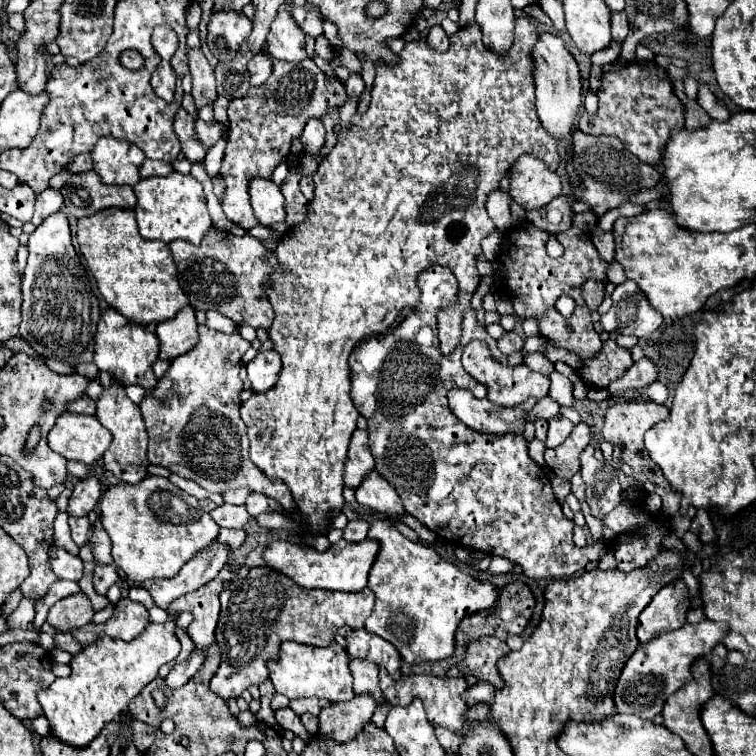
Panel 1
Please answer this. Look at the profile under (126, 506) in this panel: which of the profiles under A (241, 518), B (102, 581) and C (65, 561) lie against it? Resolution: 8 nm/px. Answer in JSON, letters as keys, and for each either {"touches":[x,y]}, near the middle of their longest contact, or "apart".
{"A":{"touches":[214,520]},"B":{"touches":[117,567]},"C":"apart"}

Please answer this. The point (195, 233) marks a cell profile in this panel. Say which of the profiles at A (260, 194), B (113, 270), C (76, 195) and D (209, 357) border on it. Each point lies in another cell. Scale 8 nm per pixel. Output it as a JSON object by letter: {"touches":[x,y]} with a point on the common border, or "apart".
{"A":"apart","B":{"touches":[141,234]},"C":{"touches":[135,198]},"D":"apart"}

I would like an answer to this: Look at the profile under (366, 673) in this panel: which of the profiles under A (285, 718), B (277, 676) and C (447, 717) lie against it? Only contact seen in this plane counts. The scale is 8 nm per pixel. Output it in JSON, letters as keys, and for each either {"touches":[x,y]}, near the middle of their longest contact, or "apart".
{"A":"apart","B":{"touches":[351,676]},"C":{"touches":[380,685]}}

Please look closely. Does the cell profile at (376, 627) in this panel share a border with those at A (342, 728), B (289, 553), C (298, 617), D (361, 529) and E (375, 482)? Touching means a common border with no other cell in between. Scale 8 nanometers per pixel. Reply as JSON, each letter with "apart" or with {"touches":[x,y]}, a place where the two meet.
{"A":"apart","B":{"touches":[374,558]},"C":{"touches":[373,605]},"D":{"touches":[368,529]},"E":{"touches":[386,517]}}

